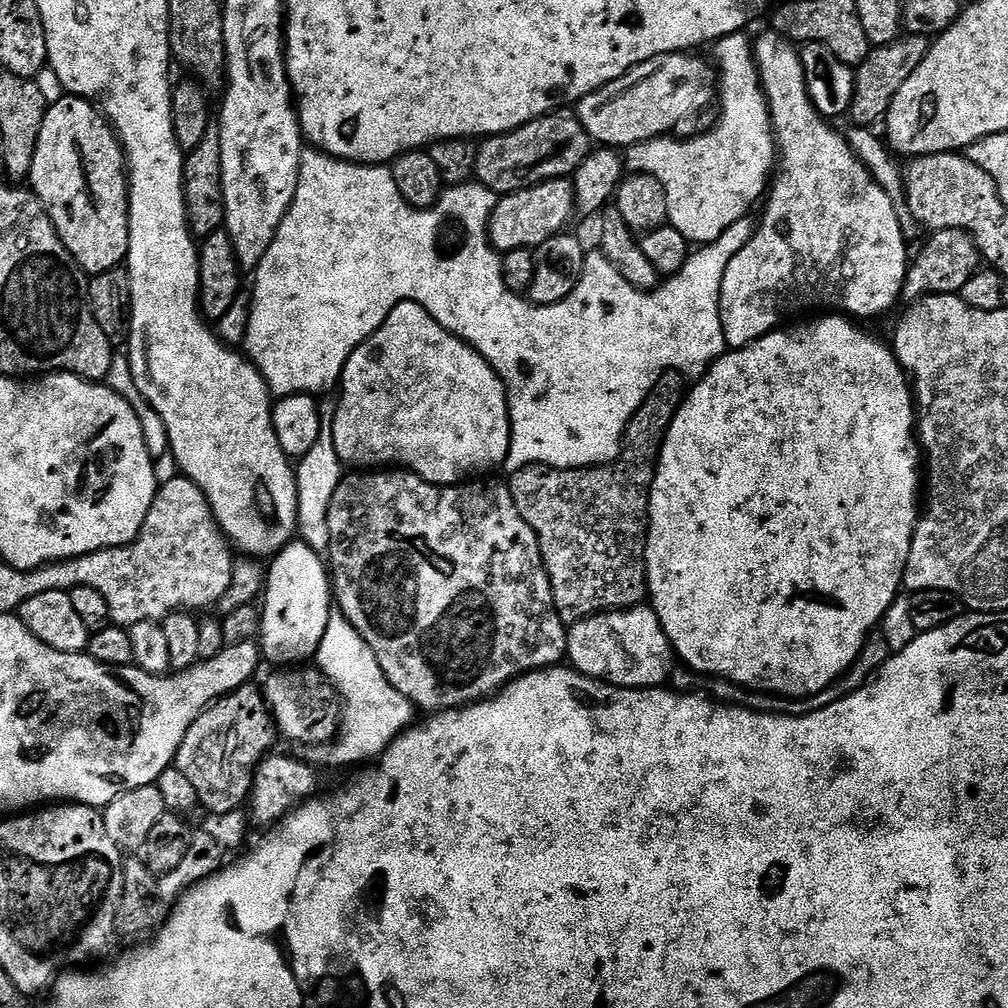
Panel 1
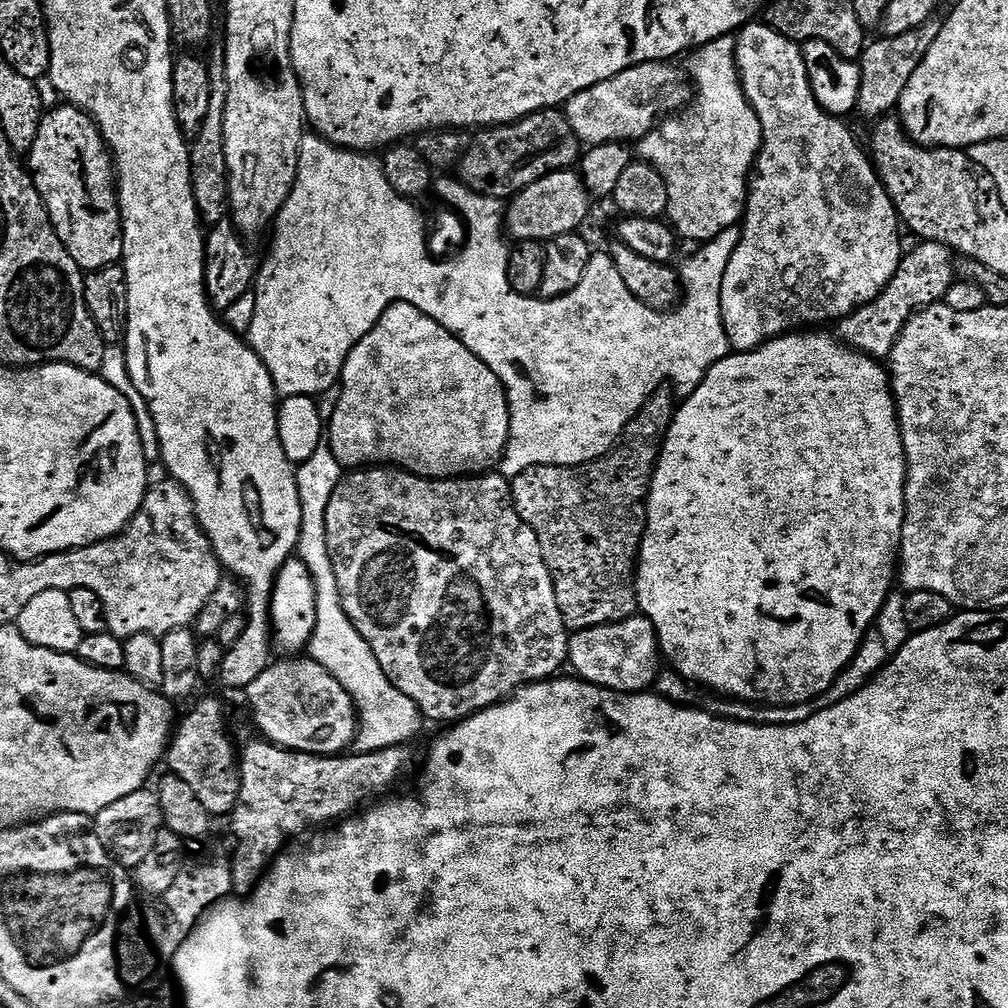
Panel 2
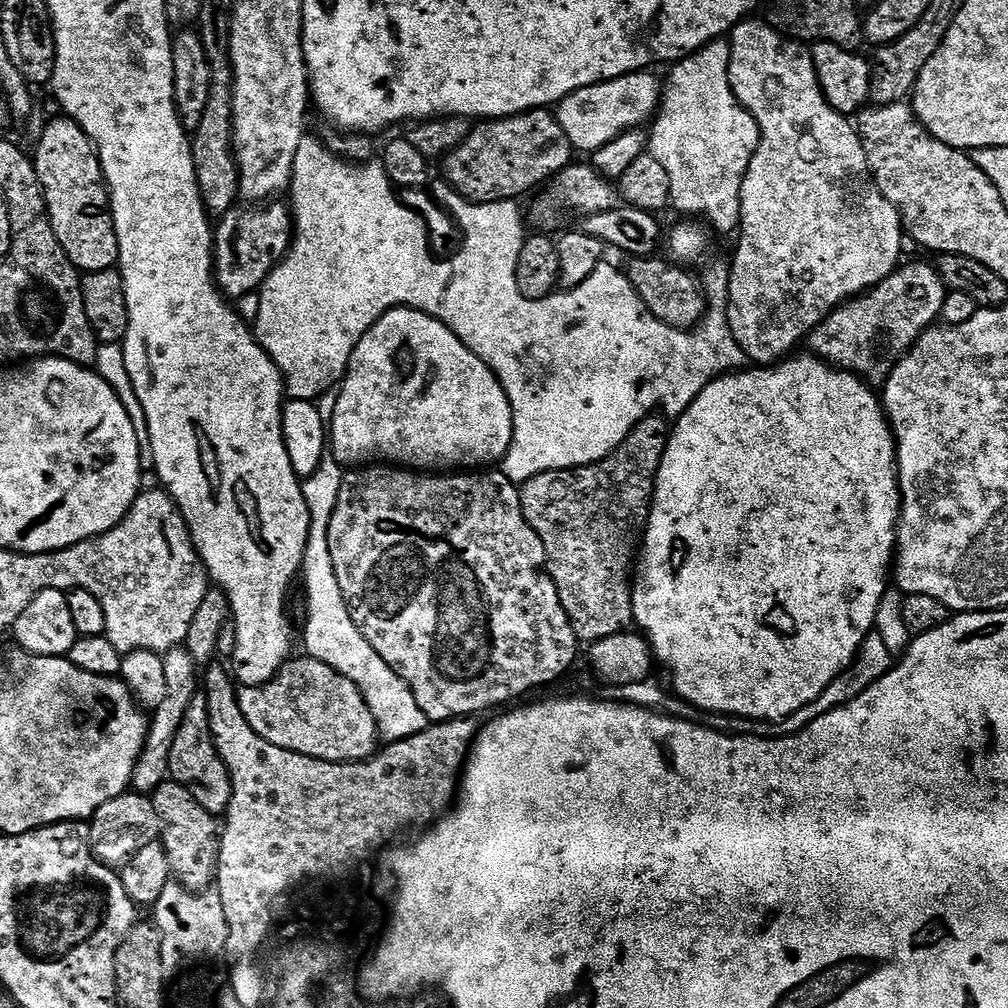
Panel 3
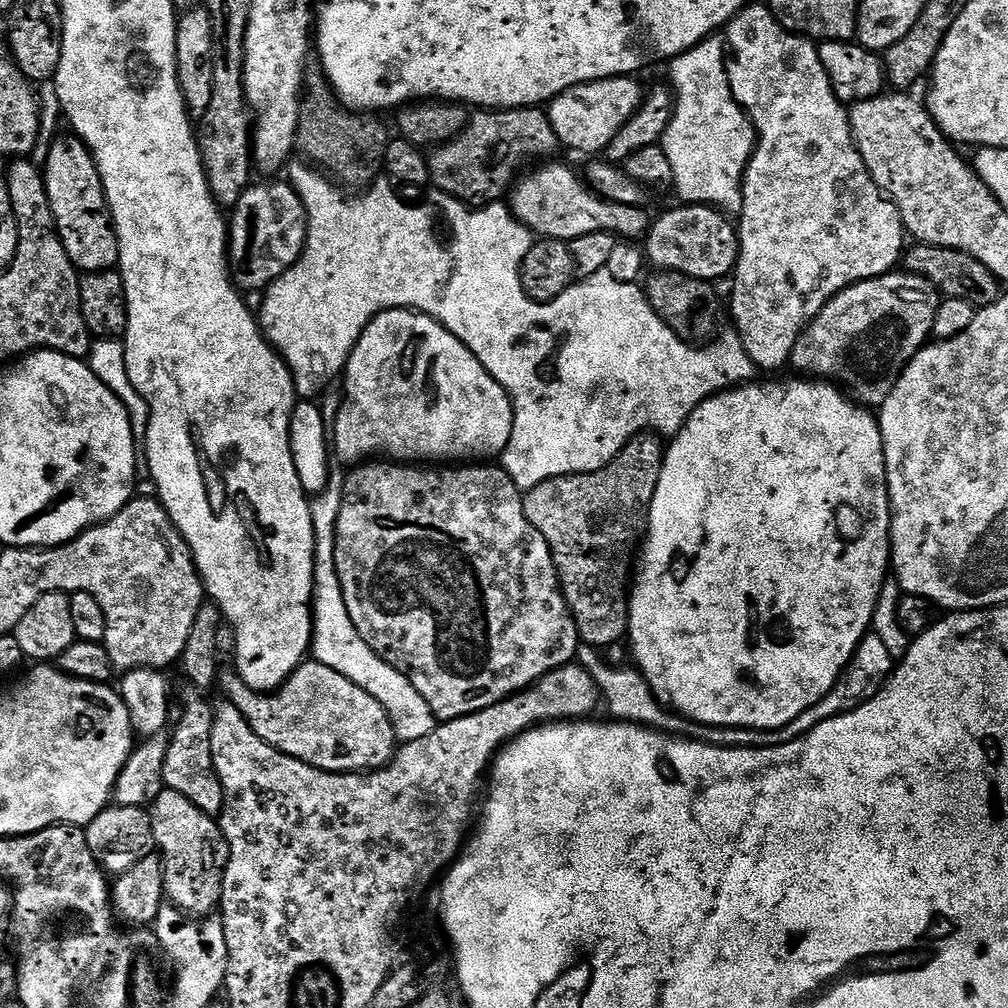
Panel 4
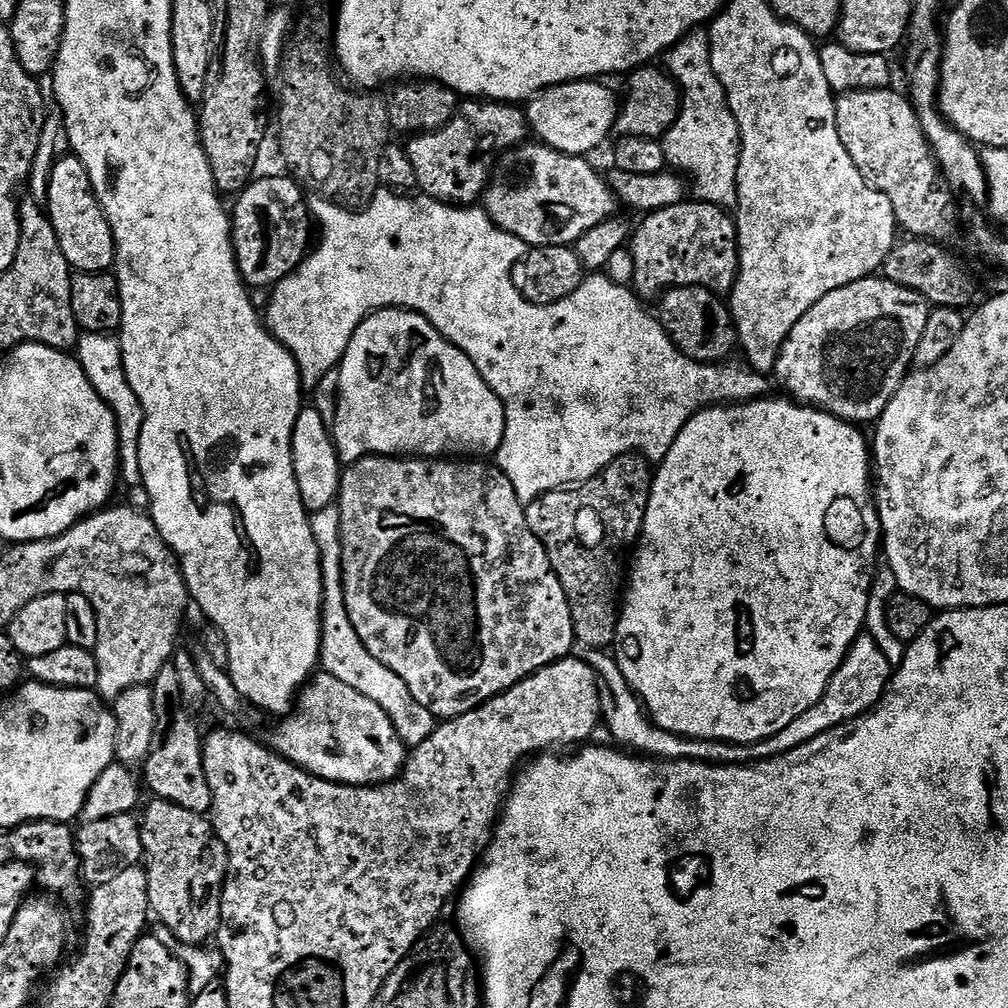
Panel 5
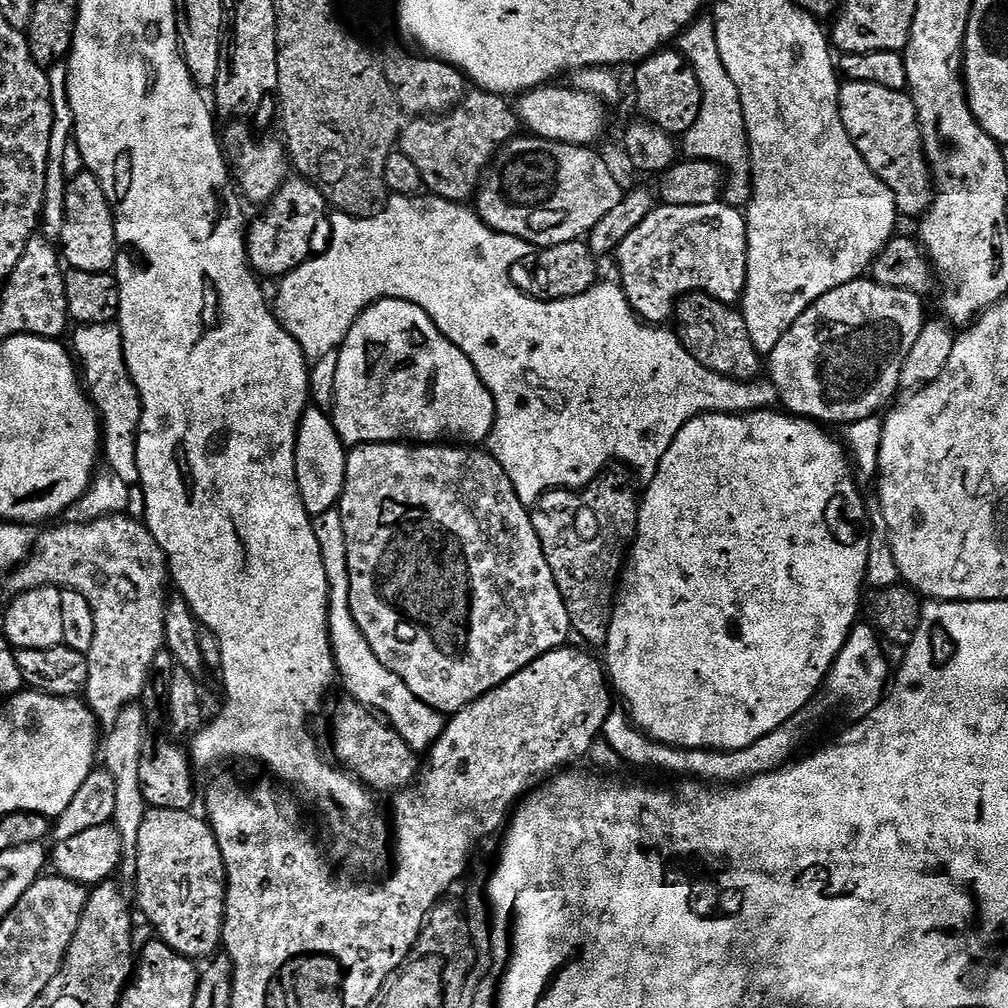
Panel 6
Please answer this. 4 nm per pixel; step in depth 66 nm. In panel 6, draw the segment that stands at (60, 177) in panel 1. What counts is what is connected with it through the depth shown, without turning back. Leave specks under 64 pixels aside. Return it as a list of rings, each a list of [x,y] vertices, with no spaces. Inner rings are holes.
[[[80,170],[65,186],[65,226],[58,244],[69,269],[112,272],[116,267],[118,249],[112,207],[104,196],[98,178],[87,170]]]

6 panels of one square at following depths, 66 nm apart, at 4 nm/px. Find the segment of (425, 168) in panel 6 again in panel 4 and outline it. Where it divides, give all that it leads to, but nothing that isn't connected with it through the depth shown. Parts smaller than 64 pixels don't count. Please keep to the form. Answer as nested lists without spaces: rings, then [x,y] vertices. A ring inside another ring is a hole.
[[[543,107],[476,110],[469,115],[468,124],[459,136],[427,153],[428,178],[441,188],[444,196],[453,196],[469,206],[496,202],[527,160],[551,161],[555,157],[552,155],[561,148],[558,134],[554,134],[554,126],[550,126]]]

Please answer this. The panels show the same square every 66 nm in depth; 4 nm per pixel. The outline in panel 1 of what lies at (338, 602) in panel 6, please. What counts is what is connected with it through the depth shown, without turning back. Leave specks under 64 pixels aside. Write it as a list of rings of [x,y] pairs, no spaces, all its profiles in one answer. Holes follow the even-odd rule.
[[[326,402],[320,404],[320,433],[318,442],[310,446],[305,456],[299,457],[295,465],[296,493],[298,494],[298,536],[301,541],[310,545],[319,554],[327,553],[330,546],[330,526],[328,511],[334,498],[334,490],[338,490],[342,477],[345,475],[345,465],[338,458],[338,450],[334,450],[332,437],[332,419],[336,417],[336,404]],[[300,464],[300,465],[299,465]],[[332,614],[329,625],[322,635],[320,648],[314,657],[319,670],[339,692],[342,701],[342,715],[339,731],[329,743],[308,746],[302,756],[313,766],[329,764],[336,768],[339,764],[360,764],[373,761],[380,753],[413,723],[414,706],[382,674],[374,650],[354,630],[345,616]]]

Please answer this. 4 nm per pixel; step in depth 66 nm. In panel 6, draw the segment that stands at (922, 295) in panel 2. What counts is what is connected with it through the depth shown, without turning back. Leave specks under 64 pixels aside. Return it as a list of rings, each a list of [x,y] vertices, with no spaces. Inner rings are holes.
[[[871,278],[851,280],[846,282],[846,286],[838,286],[834,290],[830,290],[830,294],[822,294],[822,298],[818,298],[818,302],[814,306],[810,306],[806,310],[806,314],[802,314],[802,318],[798,318],[798,322],[794,322],[794,326],[790,326],[790,330],[786,330],[782,342],[778,342],[778,346],[774,346],[774,350],[766,358],[766,372],[771,379],[772,385],[776,388],[779,403],[791,415],[802,416],[806,420],[815,420],[824,426],[833,426],[832,424],[847,426],[883,413],[893,403],[892,395],[901,391],[902,366],[906,366],[906,358],[910,358],[910,350],[914,347],[914,342],[918,342],[918,334],[922,334],[926,323],[924,303],[925,301],[921,296],[910,290],[882,286]]]

